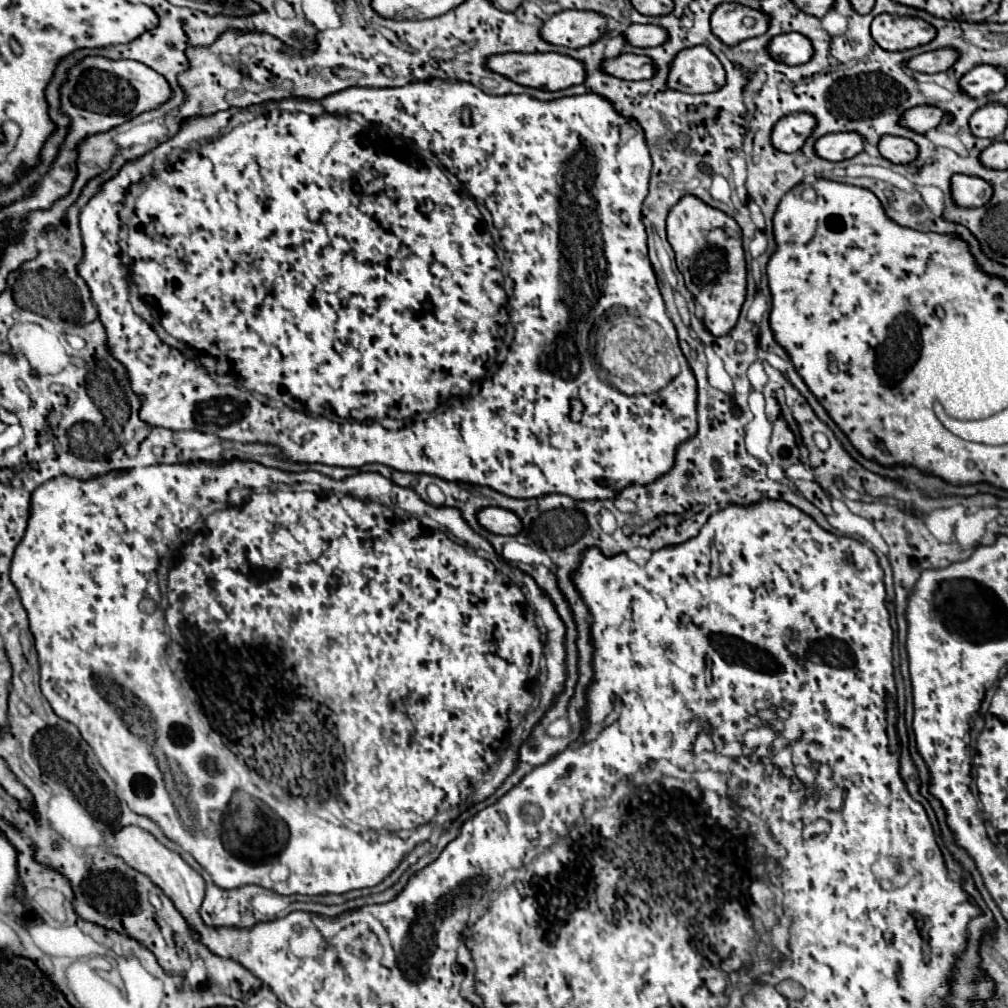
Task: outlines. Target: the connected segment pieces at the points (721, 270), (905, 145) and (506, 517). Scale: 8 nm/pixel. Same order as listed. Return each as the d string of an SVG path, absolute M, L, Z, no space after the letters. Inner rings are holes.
M685 196L681 198L667 216L667 240L671 248L675 250L675 262L679 272L685 278L687 290L693 294L695 302L701 304L701 322L703 326L713 334L713 336L725 336L739 318L739 310L745 302L745 256L743 256L743 246L741 246L741 228L739 224L723 214L721 210L715 210L701 202L695 196Z
M883 136L877 148L879 148L879 154L891 164L909 164L917 158L917 146L907 138Z
M483 508L477 514L477 522L493 534L517 534L521 530L521 520L503 508Z

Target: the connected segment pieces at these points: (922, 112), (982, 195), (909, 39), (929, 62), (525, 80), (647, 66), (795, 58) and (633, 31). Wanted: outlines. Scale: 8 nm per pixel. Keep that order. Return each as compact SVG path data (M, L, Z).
M915 106L903 112L903 118L899 118L899 122L903 122L903 126L907 126L909 130L915 130L917 134L927 134L927 130L939 126L943 116L943 110L935 106Z
M955 174L951 178L951 198L957 206L963 208L985 206L991 200L991 194L993 194L991 184L981 178L965 174Z
M879 14L871 22L871 38L889 52L903 52L923 46L935 38L935 28L921 18Z
M941 48L941 50L925 52L925 54L911 58L911 62L907 62L907 68L913 72L937 74L937 72L945 72L947 68L951 68L955 60L957 60L957 52L953 48Z
M523 52L495 54L495 56L487 58L485 66L491 72L501 74L501 76L505 76L505 78L521 84L521 86L531 86L531 88L551 90L551 92L581 84L585 80L585 70L583 70L581 62L577 62L575 58L563 56L563 54L555 54L555 52L549 52L549 54L523 54Z
M621 54L615 58L605 58L601 62L605 74L611 74L621 80L647 80L655 74L655 66L647 56Z
M797 32L779 34L779 36L771 38L771 42L767 44L767 50L769 50L773 60L789 64L789 66L805 64L813 56L811 42L805 36L797 34Z
M631 24L625 28L623 38L627 40L627 44L631 46L639 46L639 48L647 48L647 46L659 46L667 40L667 32L661 26L639 26L639 24Z

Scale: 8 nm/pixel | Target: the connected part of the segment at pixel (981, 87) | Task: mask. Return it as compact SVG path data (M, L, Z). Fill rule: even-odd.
M977 66L969 70L961 80L959 88L971 98L981 98L987 92L999 92L1005 86L1005 76L993 66Z

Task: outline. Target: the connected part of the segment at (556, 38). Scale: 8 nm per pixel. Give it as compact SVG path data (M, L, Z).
M563 10L549 16L543 22L539 36L555 46L581 48L599 40L605 32L607 32L605 16L583 10Z

